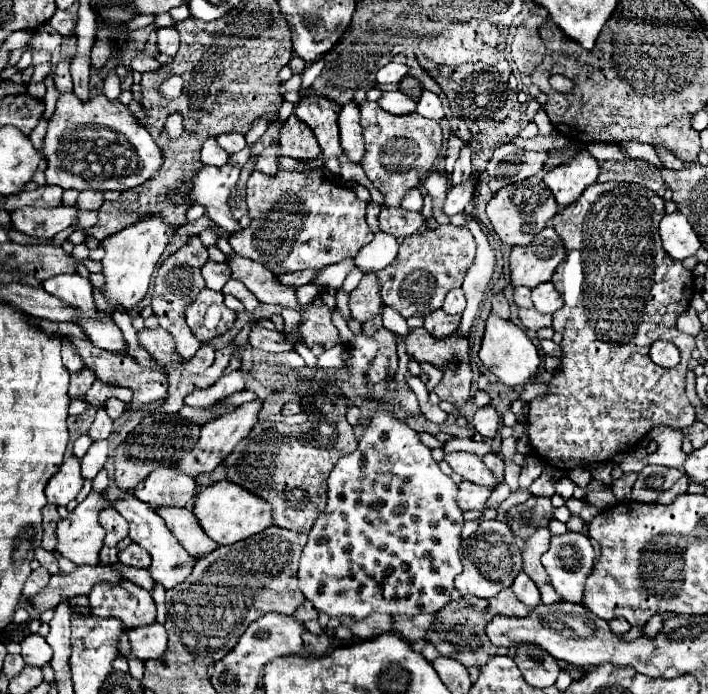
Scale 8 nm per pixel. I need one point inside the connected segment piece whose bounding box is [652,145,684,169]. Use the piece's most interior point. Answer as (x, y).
(668, 160)

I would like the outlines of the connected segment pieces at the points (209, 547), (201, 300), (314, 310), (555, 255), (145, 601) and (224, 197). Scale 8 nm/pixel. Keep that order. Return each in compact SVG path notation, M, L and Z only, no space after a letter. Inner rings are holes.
M162 507L158 515L164 519L166 527L172 531L172 535L178 539L178 543L192 555L202 557L212 553L218 543L210 541L210 537L198 527L198 521L194 519L192 511L186 507Z
M202 289L198 299L186 309L186 321L196 339L208 343L232 329L236 313L224 305L224 295L220 291Z
M320 297L312 301L308 307L304 307L300 331L306 345L316 357L320 357L324 351L328 351L334 345L338 329L332 325L330 309L324 307Z
M546 227L536 235L536 239L530 245L512 249L512 253L510 253L510 281L514 287L526 285L526 287L534 289L536 285L550 281L554 269L558 267L558 263L564 257L566 257L566 247L564 247L560 235L554 231L554 227Z
M122 581L118 585L100 583L92 587L88 599L94 617L116 617L126 631L152 625L156 619L152 595L132 581Z
M226 163L224 167L206 165L198 171L192 189L192 203L202 203L210 219L230 235L242 231L238 221L232 217L232 211L228 209L228 197L238 181L240 169L240 165L232 163Z

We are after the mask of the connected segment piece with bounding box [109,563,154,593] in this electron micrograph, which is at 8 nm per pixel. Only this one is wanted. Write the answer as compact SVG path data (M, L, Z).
M116 563L116 565L109 565L111 569L118 569L126 579L132 579L136 581L138 585L144 585L148 587L148 591L152 593L154 589L154 581L150 579L150 573L146 569L128 569L128 567L122 567L122 563Z

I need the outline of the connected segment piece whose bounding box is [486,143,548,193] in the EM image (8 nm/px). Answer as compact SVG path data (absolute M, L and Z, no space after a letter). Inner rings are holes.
M506 143L498 147L488 163L488 179L490 189L496 193L508 183L524 181L536 173L540 173L546 165L546 151L522 151L514 143Z

